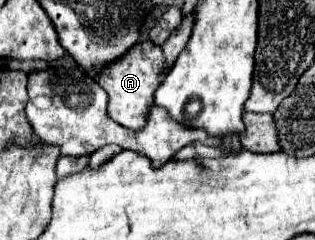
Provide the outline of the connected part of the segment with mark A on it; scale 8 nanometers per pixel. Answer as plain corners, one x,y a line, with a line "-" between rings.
149,40
135,44
123,58
119,58
119,62
115,62
115,66
111,66
111,70
107,70
107,74
99,74
97,82
109,94
109,104
107,104
109,116
117,124
129,130
145,128
149,110
153,106
153,92
157,90
157,86
163,82
165,76
167,76
167,62
163,48

